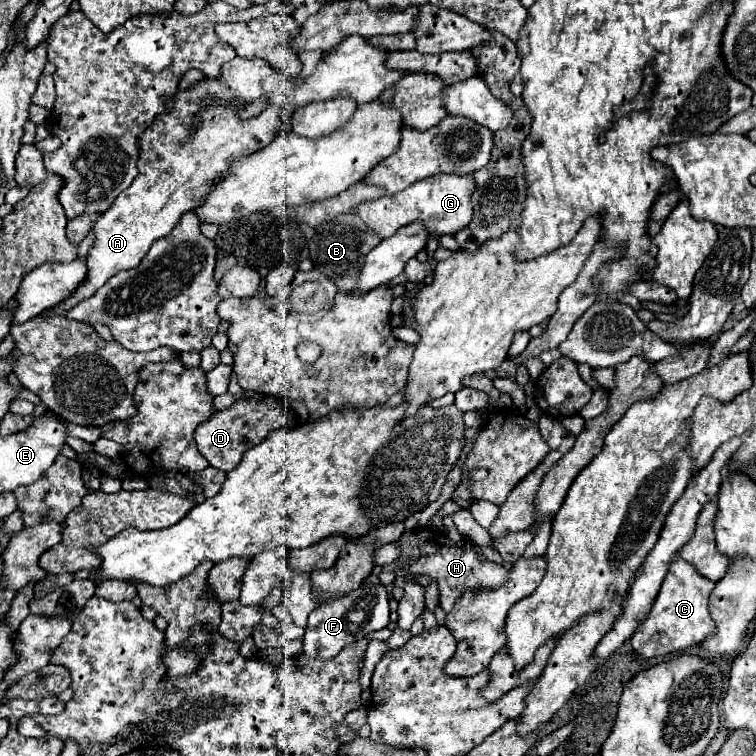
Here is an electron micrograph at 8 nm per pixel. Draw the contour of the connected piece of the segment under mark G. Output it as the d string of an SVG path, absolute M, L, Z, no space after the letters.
M435 175L423 181L417 181L415 185L407 187L403 193L385 195L375 201L361 203L355 209L355 215L359 215L367 229L371 229L381 239L391 237L397 229L421 221L429 233L429 239L441 237L441 235L455 235L471 221L471 193L475 189L473 175L459 177L459 175Z

